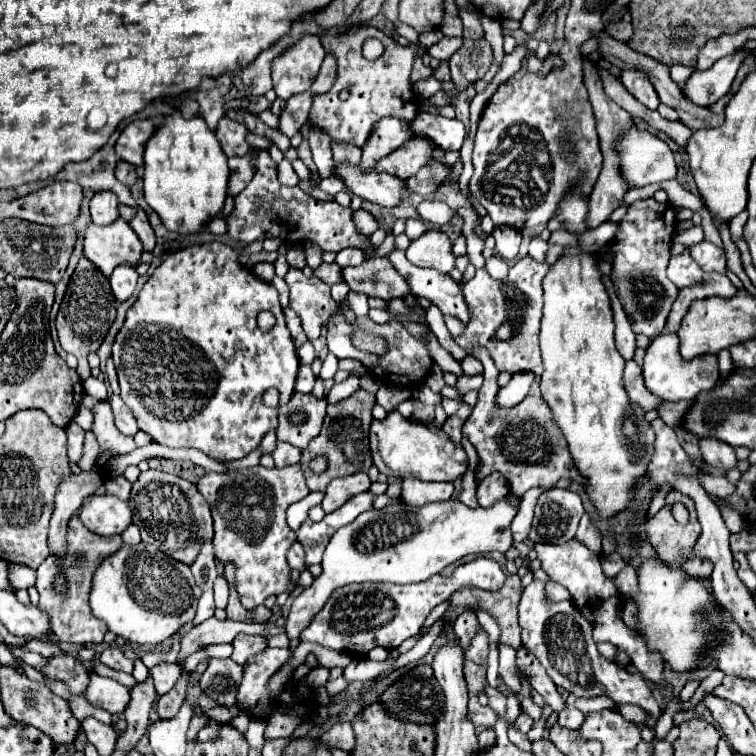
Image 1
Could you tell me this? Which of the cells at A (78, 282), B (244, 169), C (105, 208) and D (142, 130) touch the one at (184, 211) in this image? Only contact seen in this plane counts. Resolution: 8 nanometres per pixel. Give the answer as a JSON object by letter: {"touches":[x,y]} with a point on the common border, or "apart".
{"A":"apart","B":{"touches":[228,177]},"C":"apart","D":{"touches":[144,146]}}

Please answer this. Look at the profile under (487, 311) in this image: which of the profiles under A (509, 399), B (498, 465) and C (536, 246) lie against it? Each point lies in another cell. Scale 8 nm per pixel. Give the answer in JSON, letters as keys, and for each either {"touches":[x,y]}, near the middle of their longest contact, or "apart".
{"A":{"touches":[527,371]},"B":{"touches":[487,352]},"C":{"touches":[535,258]}}

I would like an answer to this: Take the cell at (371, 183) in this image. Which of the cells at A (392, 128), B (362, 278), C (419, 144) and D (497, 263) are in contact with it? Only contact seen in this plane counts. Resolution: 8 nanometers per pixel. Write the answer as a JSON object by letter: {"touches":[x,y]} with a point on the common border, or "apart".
{"A":{"touches":[365,169]},"B":"apart","C":{"touches":[388,173]},"D":"apart"}

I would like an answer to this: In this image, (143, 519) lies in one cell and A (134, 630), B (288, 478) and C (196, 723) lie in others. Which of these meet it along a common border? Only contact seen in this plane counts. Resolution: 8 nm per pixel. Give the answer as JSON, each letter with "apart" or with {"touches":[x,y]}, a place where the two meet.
{"A":{"touches":[164,552]},"B":{"touches":[209,509]},"C":"apart"}

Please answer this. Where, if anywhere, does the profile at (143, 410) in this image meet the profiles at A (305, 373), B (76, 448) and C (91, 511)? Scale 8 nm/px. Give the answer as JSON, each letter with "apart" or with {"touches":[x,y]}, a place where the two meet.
{"A":{"touches":[295,378]},"B":"apart","C":"apart"}

